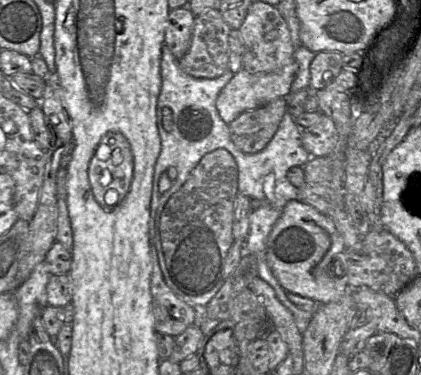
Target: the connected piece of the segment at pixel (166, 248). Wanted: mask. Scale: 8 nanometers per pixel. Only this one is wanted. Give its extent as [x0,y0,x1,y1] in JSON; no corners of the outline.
[159,148,238,295]

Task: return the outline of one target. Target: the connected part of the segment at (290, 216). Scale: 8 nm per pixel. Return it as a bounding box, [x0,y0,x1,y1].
[266,200,351,304]

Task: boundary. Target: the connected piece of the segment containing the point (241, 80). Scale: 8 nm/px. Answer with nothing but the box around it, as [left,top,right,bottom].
[216,61,298,124]

